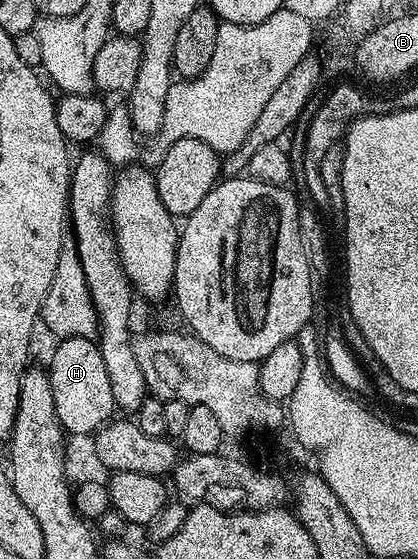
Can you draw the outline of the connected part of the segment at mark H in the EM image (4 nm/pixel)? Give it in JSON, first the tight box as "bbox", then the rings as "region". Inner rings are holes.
{"bbox":[48,338,116,435],"region":[[[64,338],[57,345],[50,358],[48,373],[59,427],[67,435],[93,435],[116,414],[112,383],[108,380],[108,368],[104,368],[104,356],[94,338]]]}

